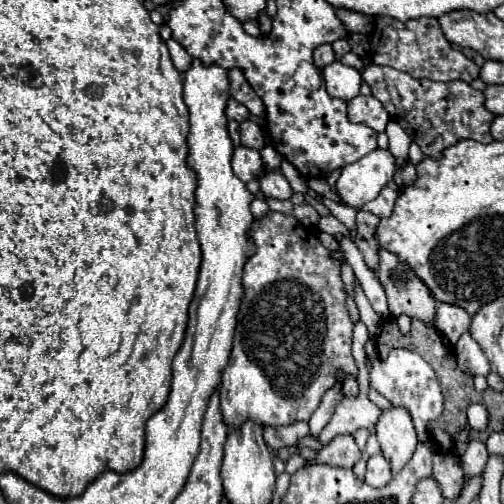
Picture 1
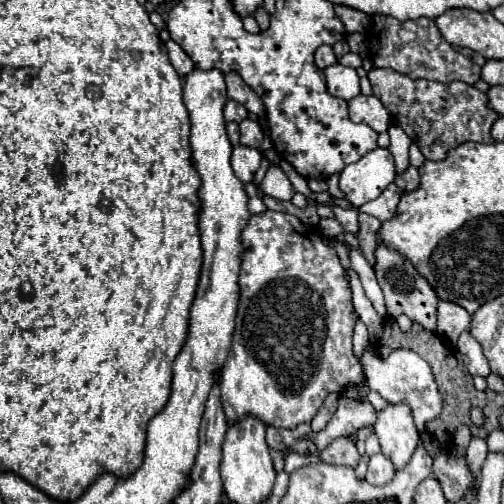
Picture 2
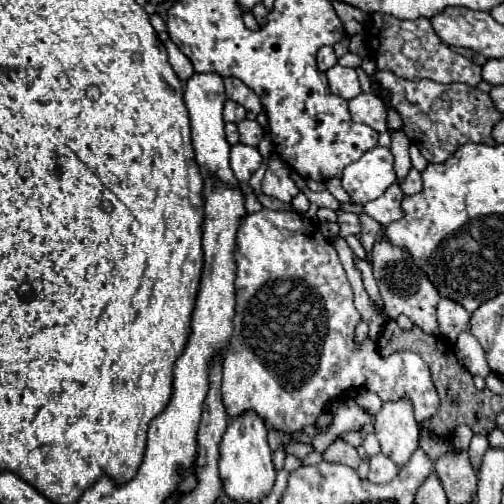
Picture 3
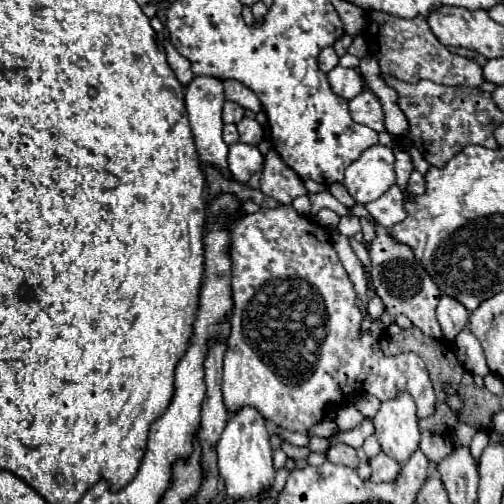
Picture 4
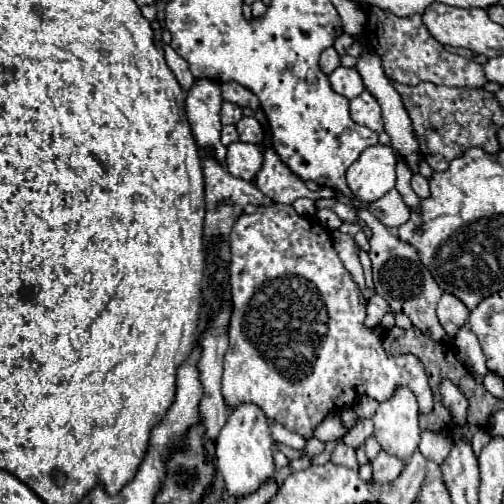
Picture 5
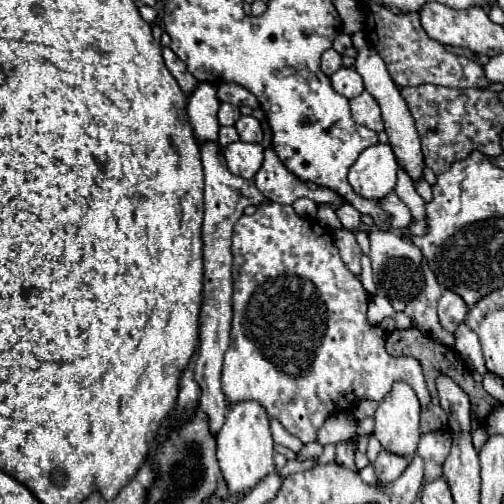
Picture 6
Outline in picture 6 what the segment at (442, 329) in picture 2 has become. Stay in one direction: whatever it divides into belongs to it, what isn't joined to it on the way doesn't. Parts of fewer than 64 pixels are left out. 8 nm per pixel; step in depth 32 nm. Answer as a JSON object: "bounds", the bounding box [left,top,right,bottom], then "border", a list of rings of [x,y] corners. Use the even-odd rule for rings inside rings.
{"bounds":[438,290,468,334],"border":[[[446,290],[438,302],[438,318],[444,330],[454,334],[456,328],[466,320],[466,314],[468,306],[464,304],[464,300],[460,300],[460,296],[456,296],[454,292]]]}

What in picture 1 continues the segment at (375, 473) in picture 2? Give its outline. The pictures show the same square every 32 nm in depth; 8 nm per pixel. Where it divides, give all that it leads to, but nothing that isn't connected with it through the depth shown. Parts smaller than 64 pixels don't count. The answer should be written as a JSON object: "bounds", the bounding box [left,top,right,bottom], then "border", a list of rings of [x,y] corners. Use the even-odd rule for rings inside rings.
{"bounds":[364,454,392,488],"border":[[[382,454],[370,456],[364,482],[370,484],[370,486],[374,486],[374,488],[382,488],[382,486],[386,486],[390,480],[392,480],[392,470],[390,470],[388,460],[386,460]]]}

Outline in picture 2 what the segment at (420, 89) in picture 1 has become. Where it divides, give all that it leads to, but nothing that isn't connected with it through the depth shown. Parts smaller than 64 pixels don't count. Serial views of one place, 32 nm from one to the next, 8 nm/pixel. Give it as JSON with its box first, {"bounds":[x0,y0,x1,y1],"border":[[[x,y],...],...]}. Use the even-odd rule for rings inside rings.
{"bounds":[366,68,498,160],"border":[[[370,68],[366,72],[372,94],[384,104],[384,108],[398,120],[400,128],[414,140],[420,152],[428,160],[444,160],[450,148],[462,142],[484,142],[492,144],[490,128],[498,114],[488,108],[488,96],[466,82],[430,82],[412,80],[406,74],[398,74],[392,68]]]}

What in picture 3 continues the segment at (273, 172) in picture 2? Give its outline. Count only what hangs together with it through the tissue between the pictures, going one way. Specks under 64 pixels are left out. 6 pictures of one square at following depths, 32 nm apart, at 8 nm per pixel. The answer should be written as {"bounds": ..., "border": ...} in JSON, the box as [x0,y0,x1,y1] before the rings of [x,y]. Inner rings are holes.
{"bounds":[262,156,298,202],"border":[[[276,156],[270,158],[270,162],[268,162],[268,170],[262,180],[262,192],[272,198],[278,198],[282,202],[290,202],[298,194],[298,188],[294,184],[294,180],[290,178],[288,168]]]}

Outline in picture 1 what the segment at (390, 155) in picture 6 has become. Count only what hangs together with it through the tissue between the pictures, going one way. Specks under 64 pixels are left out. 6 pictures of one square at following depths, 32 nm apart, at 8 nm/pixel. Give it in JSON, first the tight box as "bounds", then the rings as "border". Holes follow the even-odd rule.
{"bounds":[336,148,394,210],"border":[[[376,148],[358,162],[342,168],[340,178],[336,180],[336,194],[342,204],[358,210],[380,194],[380,190],[392,180],[394,172],[394,156],[388,150]]]}

